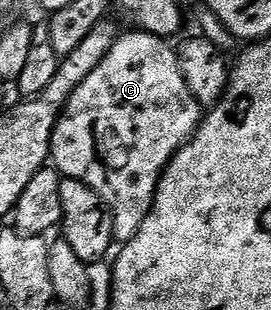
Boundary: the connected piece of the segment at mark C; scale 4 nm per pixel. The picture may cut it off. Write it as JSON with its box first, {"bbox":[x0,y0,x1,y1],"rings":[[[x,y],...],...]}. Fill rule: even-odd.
{"bbox":[50,29,204,244],"rings":[[[130,29],[127,35],[126,32],[119,34],[104,61],[100,61],[70,94],[52,133],[50,159],[53,166],[65,178],[88,185],[88,189],[102,198],[114,218],[114,238],[119,244],[132,241],[132,237],[140,233],[140,225],[144,225],[144,217],[148,217],[164,169],[202,122],[204,108],[192,97],[188,81],[184,81],[184,73],[180,73],[177,50],[170,46],[167,40],[149,35],[147,31]]]}

